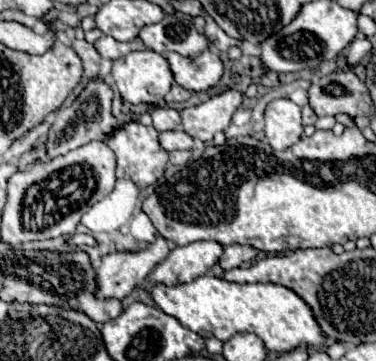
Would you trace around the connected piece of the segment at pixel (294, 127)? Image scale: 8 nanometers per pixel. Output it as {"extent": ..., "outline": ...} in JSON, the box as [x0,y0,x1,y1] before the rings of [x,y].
{"extent":[264,99,302,151],"outline":[[[274,99],[264,111],[264,133],[266,141],[276,151],[284,151],[300,141],[302,123],[300,107],[290,99]]]}

